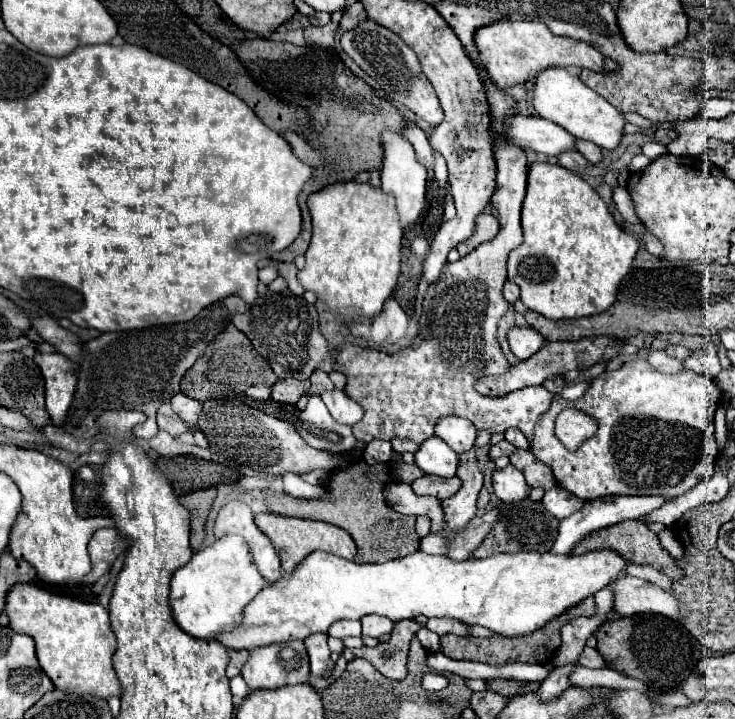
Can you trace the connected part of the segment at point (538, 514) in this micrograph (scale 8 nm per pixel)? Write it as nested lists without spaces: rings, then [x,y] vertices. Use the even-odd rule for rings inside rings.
[[[523,498],[523,502],[499,502],[499,522],[491,528],[491,534],[481,542],[481,546],[475,550],[475,558],[485,558],[491,554],[499,552],[525,552],[525,550],[535,550],[535,552],[549,552],[551,546],[555,544],[555,534],[559,528],[559,520],[549,514],[541,502],[533,502],[531,498]]]

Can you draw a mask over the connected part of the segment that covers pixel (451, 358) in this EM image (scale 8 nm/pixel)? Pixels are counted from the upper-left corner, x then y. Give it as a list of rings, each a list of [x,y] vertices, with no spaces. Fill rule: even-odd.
[[[483,72],[481,80],[487,88],[487,100],[491,106],[491,126],[495,128],[495,158],[497,158],[497,186],[495,194],[491,196],[491,206],[495,218],[499,218],[499,234],[491,242],[483,242],[477,246],[471,254],[461,256],[457,262],[447,262],[441,270],[441,276],[429,284],[423,300],[423,314],[419,322],[419,334],[417,342],[413,342],[409,348],[403,348],[395,354],[385,354],[379,350],[371,348],[361,348],[357,344],[339,344],[335,364],[333,368],[337,372],[343,372],[347,376],[347,386],[345,392],[359,402],[365,408],[365,416],[361,422],[353,426],[353,434],[357,440],[371,442],[371,440],[391,440],[391,438],[409,438],[417,444],[433,436],[433,426],[437,418],[443,418],[447,414],[455,414],[461,418],[467,418],[475,424],[477,430],[487,430],[489,434],[495,432],[505,432],[507,428],[515,426],[519,428],[529,440],[533,440],[533,428],[541,414],[549,408],[553,394],[543,388],[543,386],[533,386],[533,388],[523,388],[521,392],[509,394],[509,398],[491,398],[491,396],[481,396],[475,392],[473,384],[475,378],[483,378],[489,374],[503,374],[509,370],[509,362],[505,354],[501,352],[501,346],[497,342],[497,322],[499,318],[507,312],[507,300],[503,298],[503,284],[507,280],[507,254],[517,248],[523,242],[521,234],[521,222],[519,222],[519,212],[521,204],[525,198],[525,188],[527,188],[527,158],[525,152],[517,146],[509,146],[503,136],[501,136],[501,124],[503,118],[509,112],[515,112],[515,100],[507,96],[503,90],[499,90]]]

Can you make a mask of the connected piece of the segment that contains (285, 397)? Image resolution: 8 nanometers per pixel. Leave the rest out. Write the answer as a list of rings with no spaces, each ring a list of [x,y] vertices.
[[[287,378],[287,380],[279,380],[273,386],[271,398],[277,402],[285,402],[285,404],[297,404],[299,398],[309,392],[309,380],[297,380],[297,378]]]

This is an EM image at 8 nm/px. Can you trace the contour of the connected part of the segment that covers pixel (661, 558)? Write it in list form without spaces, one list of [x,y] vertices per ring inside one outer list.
[[[643,520],[617,522],[615,526],[607,526],[607,530],[597,530],[595,534],[589,534],[587,538],[583,538],[583,542],[579,542],[579,546],[575,546],[573,554],[585,554],[585,552],[603,550],[603,548],[611,548],[611,550],[619,552],[623,558],[627,558],[627,560],[633,562],[633,564],[649,564],[649,566],[661,570],[663,574],[667,574],[671,580],[683,578],[683,570],[681,570],[681,568],[677,566],[677,562],[669,556],[669,552],[661,548],[661,542],[659,542],[657,534],[653,534]]]

